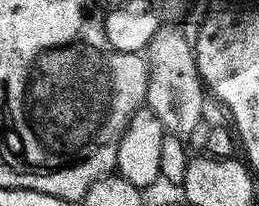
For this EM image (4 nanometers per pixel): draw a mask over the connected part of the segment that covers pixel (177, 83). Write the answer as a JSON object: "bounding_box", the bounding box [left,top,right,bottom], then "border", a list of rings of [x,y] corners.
{"bounding_box":[146,28,206,136],"border":[[[168,28],[161,29],[160,33],[150,40],[146,61],[150,67],[147,109],[151,110],[154,116],[158,116],[167,133],[179,136],[194,133],[204,118],[206,87],[200,81],[193,43],[189,39],[187,42],[184,38],[172,38]]]}

